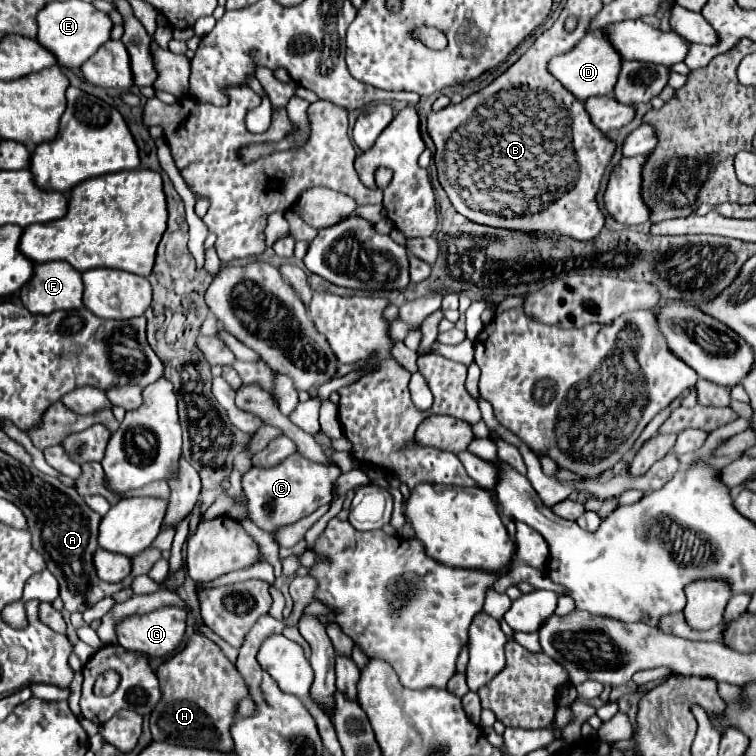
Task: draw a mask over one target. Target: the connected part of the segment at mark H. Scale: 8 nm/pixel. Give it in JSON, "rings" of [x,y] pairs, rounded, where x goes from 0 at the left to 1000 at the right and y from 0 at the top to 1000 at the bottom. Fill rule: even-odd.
{"rings":[[[255,840],[245,858],[226,866],[208,885],[213,927],[197,946],[202,980],[218,980],[242,988],[266,988],[292,996],[308,996],[306,959],[311,954],[313,927],[327,922],[324,901],[290,853],[269,840]]]}

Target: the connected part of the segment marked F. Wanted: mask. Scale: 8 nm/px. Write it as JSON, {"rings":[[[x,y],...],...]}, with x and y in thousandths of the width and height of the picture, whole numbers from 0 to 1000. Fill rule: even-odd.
{"rings":[[[86,345],[49,348],[44,372],[28,382],[25,396],[41,414],[70,414],[75,409],[110,406],[107,361]]]}

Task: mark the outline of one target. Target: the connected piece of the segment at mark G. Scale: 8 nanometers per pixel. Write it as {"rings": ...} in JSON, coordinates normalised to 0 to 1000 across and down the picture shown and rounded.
{"rings":[[[234,800],[213,803],[213,806],[205,806],[205,808],[192,811],[192,813],[171,813],[163,821],[157,821],[152,829],[155,851],[163,858],[171,858],[179,864],[192,864],[197,872],[218,869],[218,866],[226,866],[231,858],[237,858],[237,853],[242,851],[247,829],[246,820],[247,808],[234,803]]]}

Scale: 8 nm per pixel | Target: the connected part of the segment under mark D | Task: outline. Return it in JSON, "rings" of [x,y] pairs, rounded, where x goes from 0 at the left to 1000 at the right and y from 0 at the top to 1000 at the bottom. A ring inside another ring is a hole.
{"rings":[[[790,38],[779,46],[774,46],[753,70],[734,73],[726,81],[724,91],[737,107],[742,107],[742,112],[747,118],[753,118],[753,123],[766,128],[766,134],[774,134],[776,128],[784,128],[784,126],[811,126],[811,115],[813,115],[816,99],[821,94],[821,75],[806,60],[803,49],[795,44],[795,38]]]}

